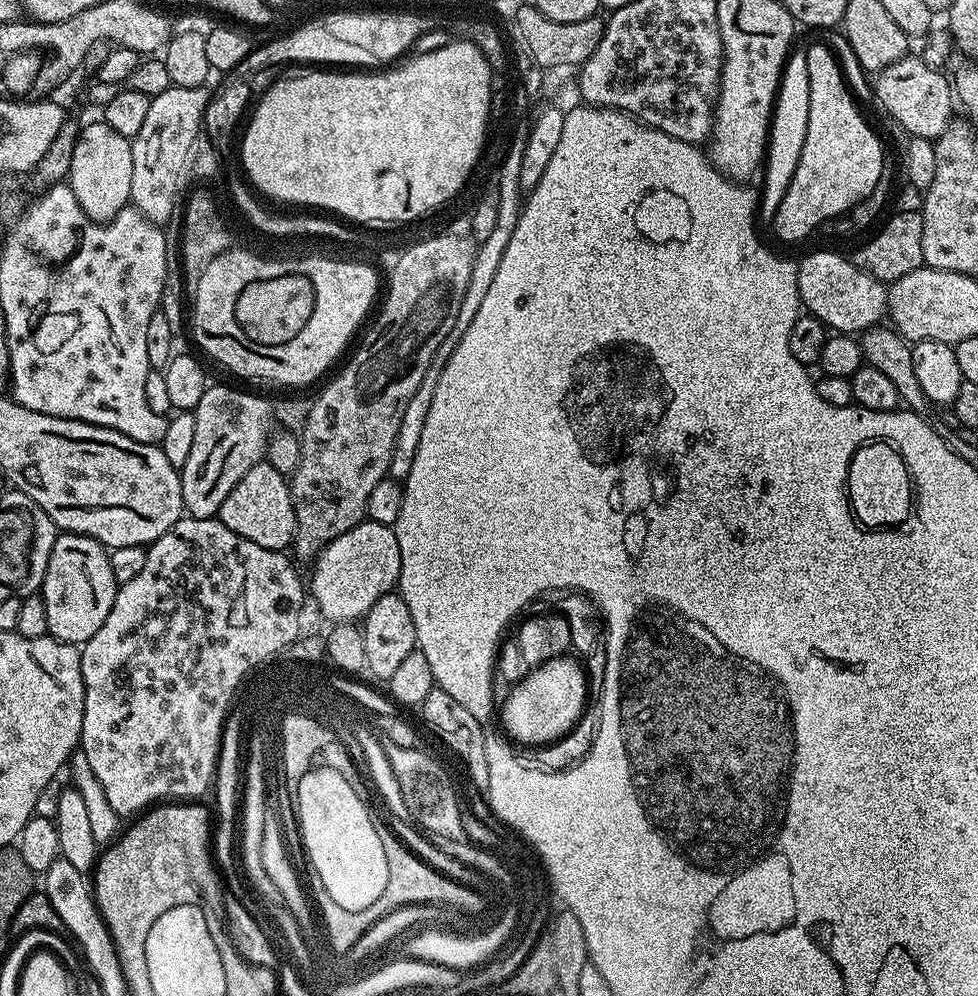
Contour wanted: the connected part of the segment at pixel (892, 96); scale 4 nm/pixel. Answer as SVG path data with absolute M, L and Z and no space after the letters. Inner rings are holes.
M919 55L901 57L880 70L875 80L877 102L908 131L909 137L935 141L953 123L954 93L949 77L941 69L928 66Z

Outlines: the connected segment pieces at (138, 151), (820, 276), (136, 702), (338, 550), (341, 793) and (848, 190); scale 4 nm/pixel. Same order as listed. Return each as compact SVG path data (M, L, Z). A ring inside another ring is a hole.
M168 86L165 92L160 92L157 96L153 95L150 99L150 110L146 114L146 118L142 122L142 130L138 130L136 136L131 137L132 141L132 173L130 174L130 204L131 207L136 208L144 215L148 221L152 224L158 224L161 226L167 225L167 220L171 218L176 212L176 195L179 194L183 188L186 188L185 178L182 176L184 169L184 156L187 155L189 145L192 145L192 141L195 135L202 132L202 125L204 123L204 111L208 105L210 99L209 89L205 86L194 86L193 88L178 88L175 86Z
M828 252L824 256L824 264L812 264L800 272L800 298L806 302L806 308L811 315L819 318L833 333L859 334L867 328L877 327L880 319L885 319L888 311L888 288L885 281L866 274L851 259L839 256L836 252Z
M182 518L168 532L163 532L147 549L146 566L130 578L130 582L119 585L114 598L114 606L110 614L106 614L106 622L92 637L82 645L80 665L84 679L84 717L82 718L81 741L79 751L86 754L90 761L90 770L94 770L94 778L102 782L102 790L106 790L106 802L114 806L114 810L122 818L132 818L153 807L157 802L180 802L183 796L200 798L204 791L213 787L217 779L217 764L220 756L216 753L216 732L220 727L220 716L223 716L225 701L229 692L237 685L238 678L245 676L248 664L257 661L264 664L277 652L290 644L295 644L300 632L300 607L306 600L306 588L300 585L300 576L296 568L284 557L283 551L275 552L269 548L258 546L258 542L250 542L242 538L234 530L230 530L219 518L198 520Z
M365 519L316 553L314 563L310 596L316 599L321 614L328 620L336 620L332 622L356 622L367 616L378 598L389 595L397 587L400 547L389 525Z
M325 766L306 774L302 785L299 839L327 893L349 914L356 914L369 911L378 894L386 890L388 863L376 829L377 821L372 820L363 798L350 781L338 769Z
M824 44L807 45L806 48L806 75L810 77L810 114L806 122L806 142L802 142L802 154L798 158L798 166L794 170L794 178L790 178L790 186L786 190L786 194L782 198L782 202L778 202L778 210L774 214L774 218L770 221L770 228L776 231L776 236L780 240L785 240L788 244L796 244L799 240L804 240L811 234L815 228L819 229L827 220L832 220L836 216L840 216L844 212L849 212L855 204L862 202L862 198L866 198L873 190L874 186L878 186L878 182L885 179L884 173L884 148L880 145L880 140L876 137L874 129L868 125L866 117L860 113L860 108L856 105L856 100L852 97L852 92L848 89L848 84L844 81L844 76L840 73L840 64L836 61L836 56Z

